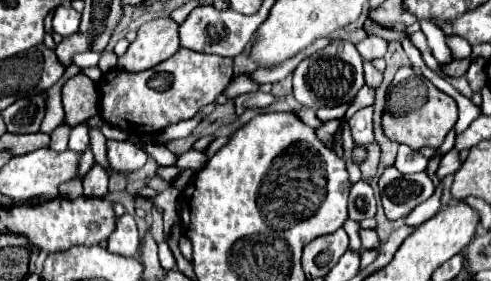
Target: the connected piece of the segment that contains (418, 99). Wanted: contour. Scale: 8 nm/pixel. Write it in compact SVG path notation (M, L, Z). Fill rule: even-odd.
M400 67L388 87L386 111L382 115L382 131L390 141L406 143L414 151L420 151L422 147L438 149L444 143L448 131L454 127L456 119L458 107L450 95L436 89L426 77L422 77L412 67Z

